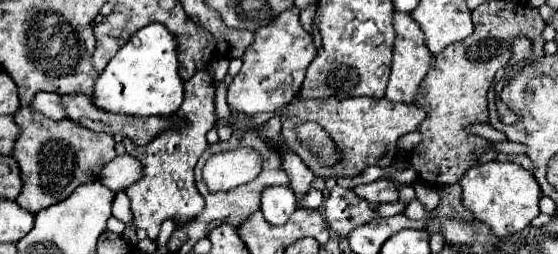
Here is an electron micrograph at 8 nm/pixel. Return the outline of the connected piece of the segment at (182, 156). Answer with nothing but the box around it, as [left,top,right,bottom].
[124,70,214,238]

